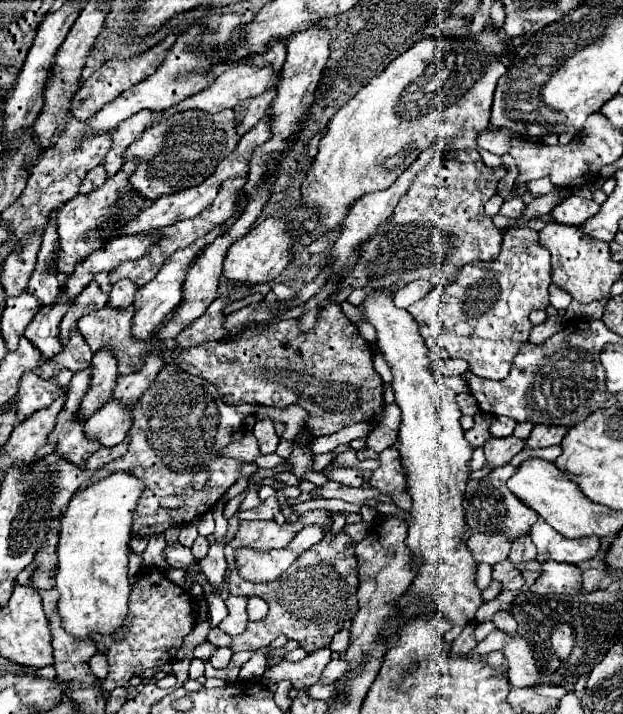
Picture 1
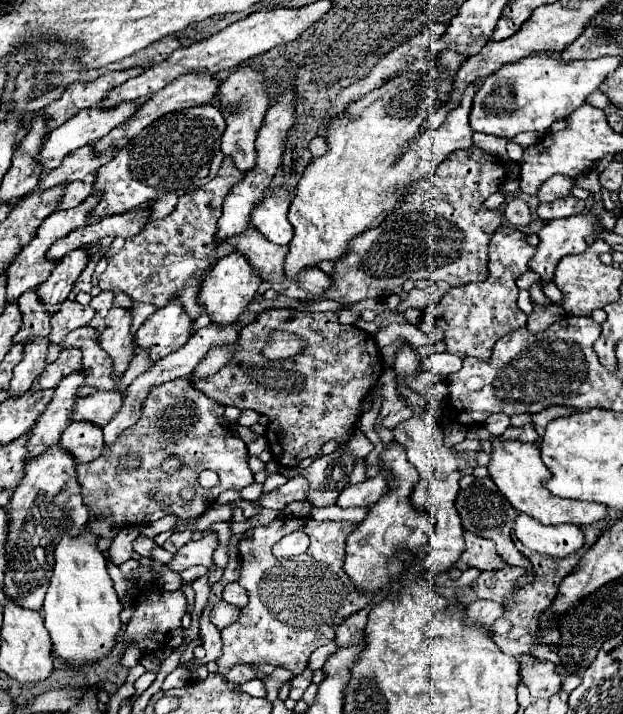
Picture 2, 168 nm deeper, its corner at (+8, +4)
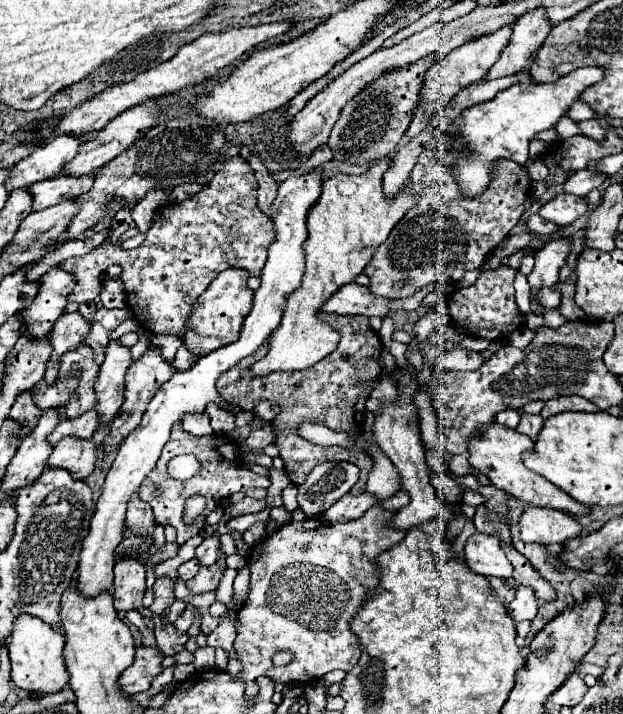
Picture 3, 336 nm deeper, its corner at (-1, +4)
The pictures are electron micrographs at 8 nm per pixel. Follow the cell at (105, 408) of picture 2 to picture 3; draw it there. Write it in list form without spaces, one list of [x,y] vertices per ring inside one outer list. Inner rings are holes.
[[[91,408],[91,412],[85,412],[77,418],[65,418],[59,422],[59,426],[49,434],[49,442],[55,444],[65,436],[77,436],[77,438],[91,438],[99,428],[99,416],[97,410]]]

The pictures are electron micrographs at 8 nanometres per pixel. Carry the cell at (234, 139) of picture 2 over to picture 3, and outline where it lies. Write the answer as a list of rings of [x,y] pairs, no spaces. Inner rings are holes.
[[[251,152],[249,166],[253,168],[255,178],[257,178],[257,184],[259,184],[259,188],[257,188],[259,208],[261,208],[267,216],[271,216],[269,206],[271,206],[271,202],[273,202],[275,194],[277,194],[277,182],[269,176],[269,170],[265,168],[265,164],[263,164],[263,160],[261,160],[261,156],[259,156],[257,152]]]

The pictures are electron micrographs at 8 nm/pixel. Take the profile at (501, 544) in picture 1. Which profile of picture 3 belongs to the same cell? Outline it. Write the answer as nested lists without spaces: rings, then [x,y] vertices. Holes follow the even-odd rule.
[[[475,532],[467,540],[463,556],[465,556],[465,564],[481,576],[509,578],[513,574],[513,566],[505,558],[499,538],[495,538],[495,536]]]

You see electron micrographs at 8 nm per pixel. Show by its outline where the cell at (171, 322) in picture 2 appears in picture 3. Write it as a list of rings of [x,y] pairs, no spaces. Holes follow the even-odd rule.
[[[149,346],[147,352],[145,352],[139,360],[135,360],[135,362],[129,366],[129,370],[127,370],[127,382],[125,382],[125,402],[123,402],[123,406],[121,406],[121,416],[113,422],[111,434],[109,434],[107,440],[105,440],[105,450],[107,450],[107,452],[111,452],[117,444],[121,444],[121,442],[125,440],[125,436],[127,436],[133,428],[137,428],[137,424],[141,422],[141,412],[145,412],[149,400],[153,398],[153,392],[157,392],[157,388],[161,388],[161,384],[163,384],[165,380],[169,380],[169,376],[173,376],[175,370],[177,370],[177,368],[173,366],[173,362],[171,362],[171,360],[165,360],[165,358],[161,356],[161,350],[159,350],[157,346]]]

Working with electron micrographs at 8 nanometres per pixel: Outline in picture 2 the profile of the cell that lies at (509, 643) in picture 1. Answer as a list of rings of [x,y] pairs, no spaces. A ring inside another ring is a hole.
[[[522,656],[520,658],[520,666],[522,666],[522,682],[528,686],[530,694],[534,698],[552,698],[554,694],[558,694],[562,690],[562,676],[556,672],[556,666],[552,662],[540,660],[540,658],[532,658]]]

